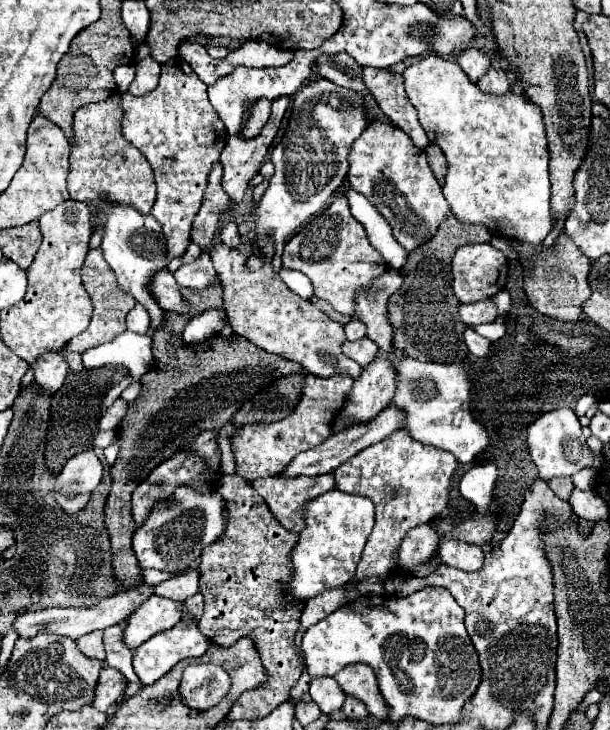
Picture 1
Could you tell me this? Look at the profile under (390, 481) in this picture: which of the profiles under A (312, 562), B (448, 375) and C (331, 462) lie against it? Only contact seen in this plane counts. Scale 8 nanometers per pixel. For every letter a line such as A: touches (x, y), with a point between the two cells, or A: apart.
A: touches (372, 527)
B: touches (430, 445)
C: touches (366, 447)

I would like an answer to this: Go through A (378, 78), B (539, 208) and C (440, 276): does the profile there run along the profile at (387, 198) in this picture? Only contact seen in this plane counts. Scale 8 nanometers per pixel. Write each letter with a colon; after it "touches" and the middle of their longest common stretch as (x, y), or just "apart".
A: touches (408, 136)
B: touches (445, 198)
C: touches (433, 234)

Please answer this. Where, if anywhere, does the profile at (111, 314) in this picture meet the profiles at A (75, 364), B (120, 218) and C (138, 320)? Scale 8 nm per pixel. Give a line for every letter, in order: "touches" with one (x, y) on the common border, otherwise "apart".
A: touches (73, 350)
B: touches (115, 276)
C: touches (127, 314)

